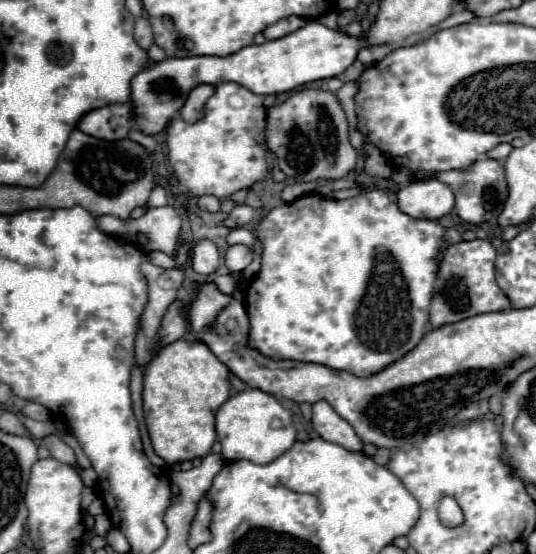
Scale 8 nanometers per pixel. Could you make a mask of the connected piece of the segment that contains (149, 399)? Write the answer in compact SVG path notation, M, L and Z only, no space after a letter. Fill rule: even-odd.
M178 339L162 347L144 369L144 419L152 447L168 465L210 453L216 431L214 415L230 397L230 371L204 343Z

